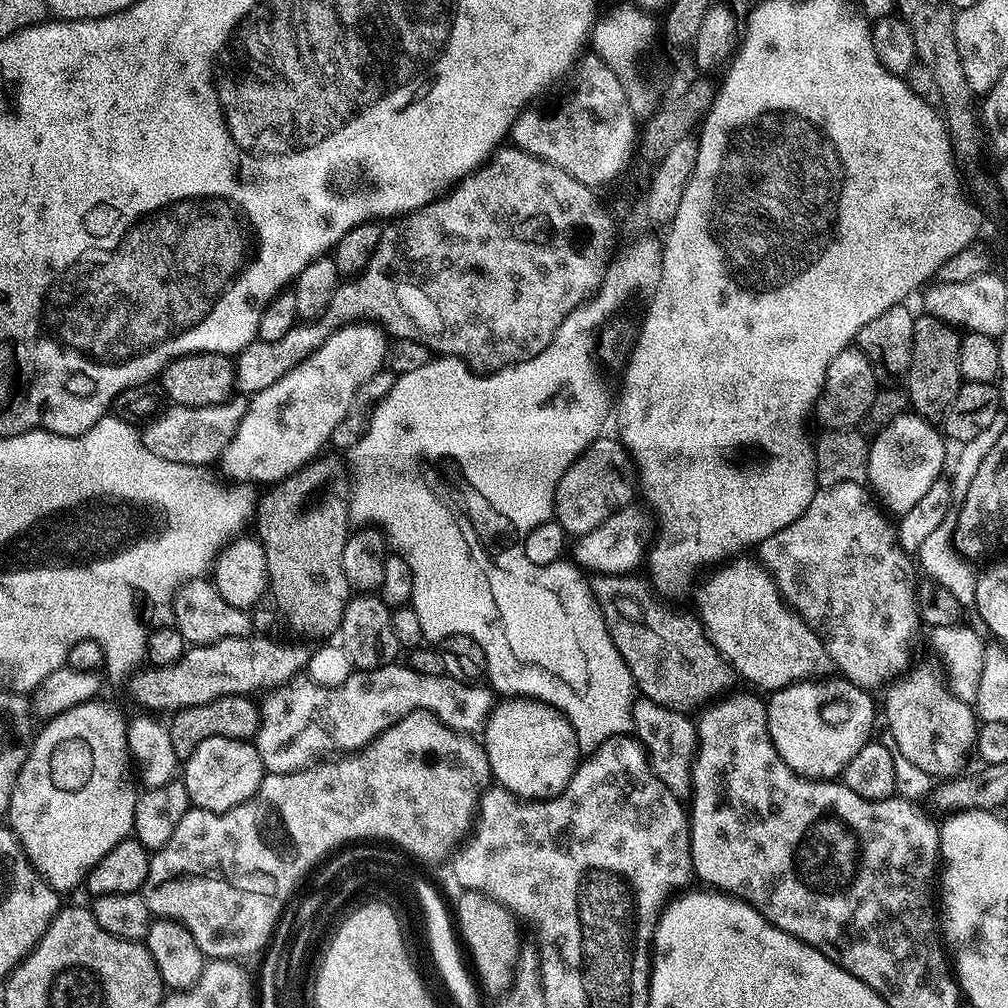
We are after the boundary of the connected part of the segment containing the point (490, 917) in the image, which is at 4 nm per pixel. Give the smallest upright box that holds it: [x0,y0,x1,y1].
[454,890,522,994]

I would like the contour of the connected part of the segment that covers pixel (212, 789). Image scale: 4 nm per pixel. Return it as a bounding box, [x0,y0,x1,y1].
[182,738,265,812]

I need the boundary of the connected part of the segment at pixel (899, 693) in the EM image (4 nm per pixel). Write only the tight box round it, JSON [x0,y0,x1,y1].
[882,671,978,778]

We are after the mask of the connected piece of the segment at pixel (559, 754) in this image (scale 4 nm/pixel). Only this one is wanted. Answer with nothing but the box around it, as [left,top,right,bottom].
[482,698,582,800]

